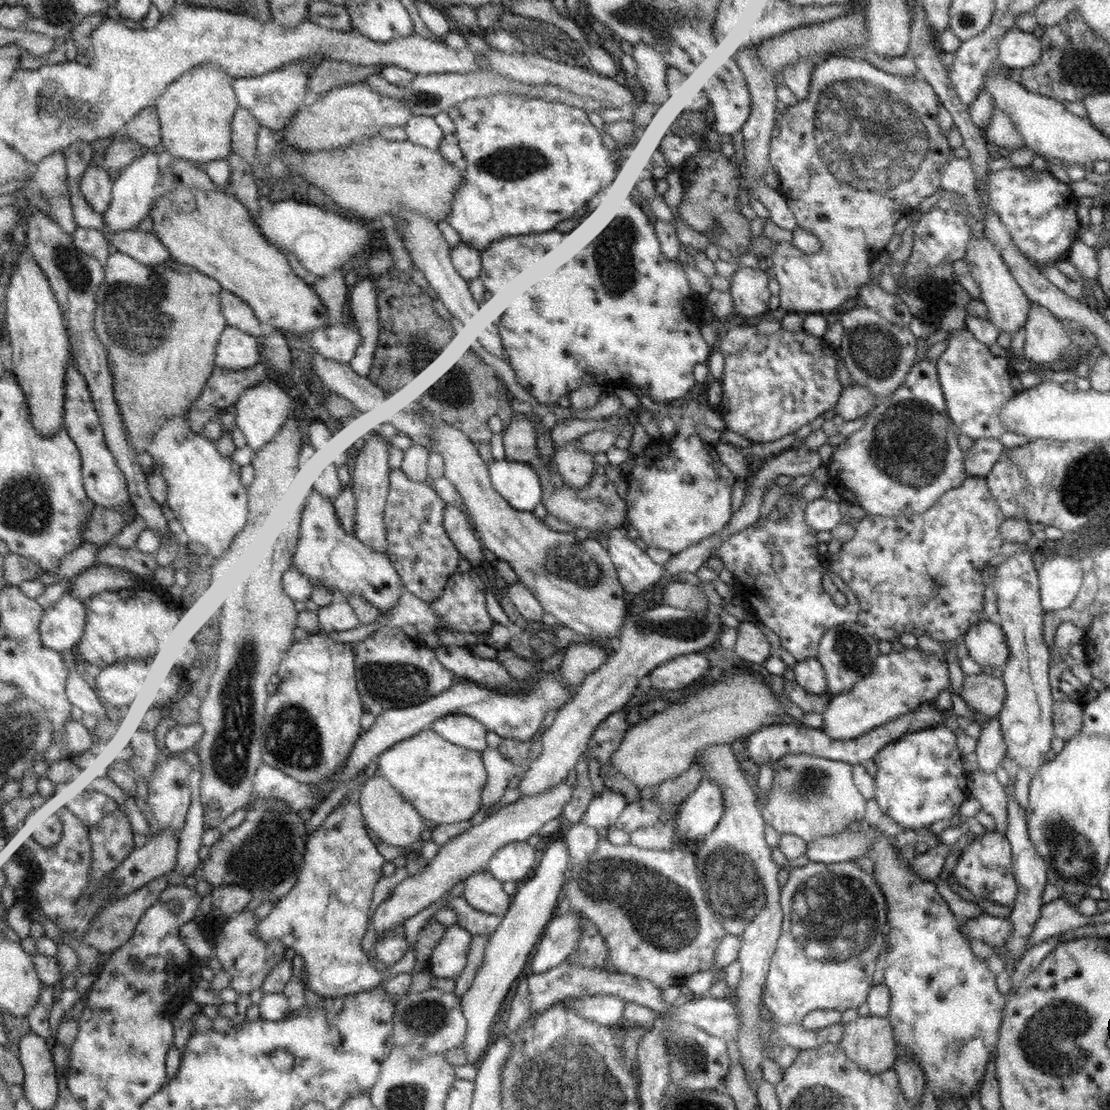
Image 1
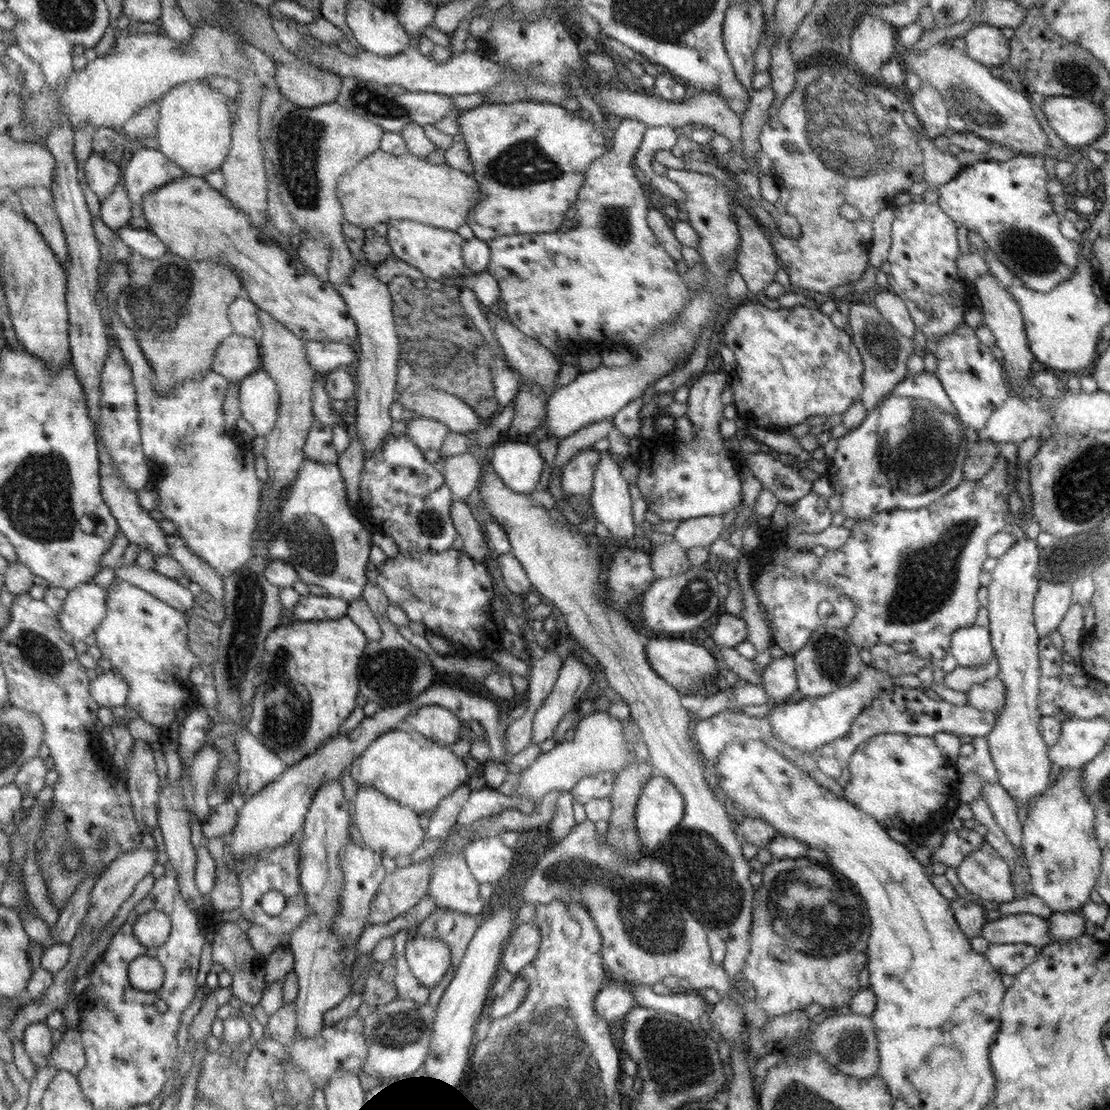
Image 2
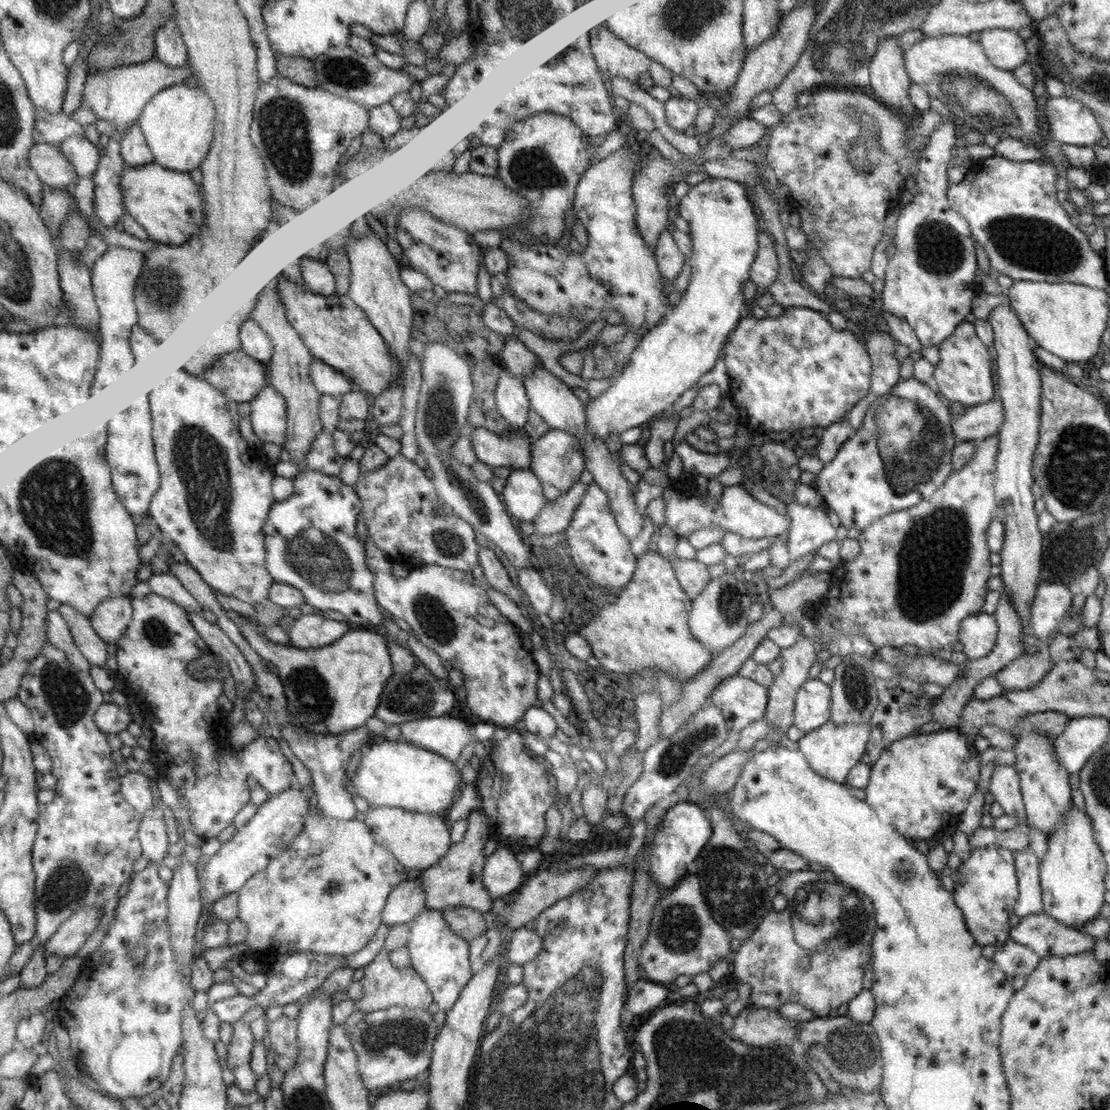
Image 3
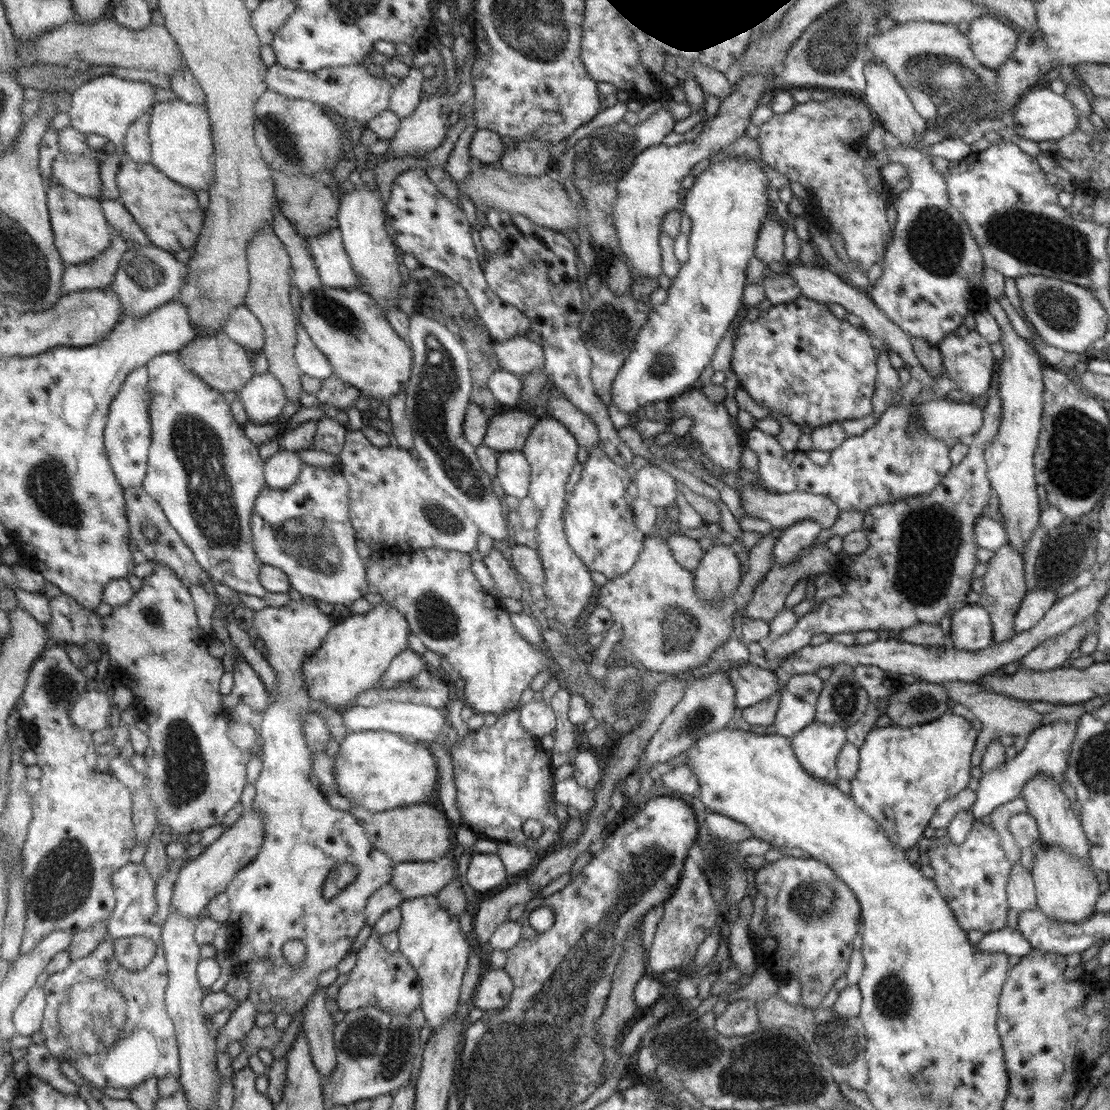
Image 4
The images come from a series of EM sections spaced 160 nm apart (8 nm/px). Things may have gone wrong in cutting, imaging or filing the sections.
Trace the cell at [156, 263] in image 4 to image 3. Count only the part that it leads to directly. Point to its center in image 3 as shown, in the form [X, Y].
[131, 462]

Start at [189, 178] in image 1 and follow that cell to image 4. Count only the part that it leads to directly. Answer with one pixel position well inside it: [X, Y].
[137, 147]

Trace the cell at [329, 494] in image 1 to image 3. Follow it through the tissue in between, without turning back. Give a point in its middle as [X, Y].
[321, 457]

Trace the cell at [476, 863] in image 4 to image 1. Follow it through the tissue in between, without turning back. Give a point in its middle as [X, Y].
[513, 861]

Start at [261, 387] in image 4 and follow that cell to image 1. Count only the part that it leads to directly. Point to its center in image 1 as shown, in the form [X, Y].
[263, 409]

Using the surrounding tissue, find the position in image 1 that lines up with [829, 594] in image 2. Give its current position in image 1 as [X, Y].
[844, 599]

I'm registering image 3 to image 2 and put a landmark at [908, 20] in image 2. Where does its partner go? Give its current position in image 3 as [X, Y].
[929, 26]

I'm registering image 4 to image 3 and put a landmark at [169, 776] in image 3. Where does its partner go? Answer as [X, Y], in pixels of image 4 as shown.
[162, 766]

